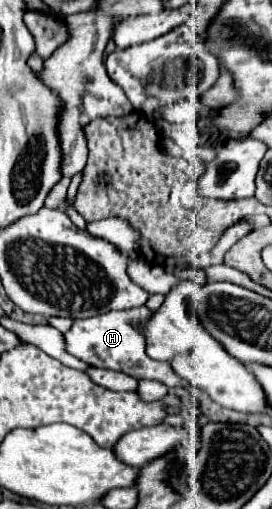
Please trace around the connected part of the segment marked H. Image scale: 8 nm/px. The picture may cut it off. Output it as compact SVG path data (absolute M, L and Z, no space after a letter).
M139 306L133 310L107 312L103 316L73 320L71 330L63 334L65 350L71 356L83 360L87 366L123 372L127 376L133 376L135 380L157 380L165 384L167 388L181 388L185 386L185 382L173 372L169 362L159 362L145 354L145 338L133 324L143 324L149 316L151 316L151 310L147 310L147 306Z

